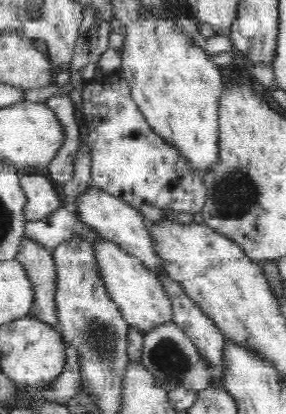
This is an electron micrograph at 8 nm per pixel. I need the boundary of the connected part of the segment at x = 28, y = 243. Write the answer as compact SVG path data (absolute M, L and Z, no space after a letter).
M24 235L21 238L16 259L24 265L28 277L34 283L36 302L30 314L56 326L56 311L53 292L57 285L55 247L48 247L36 237Z

